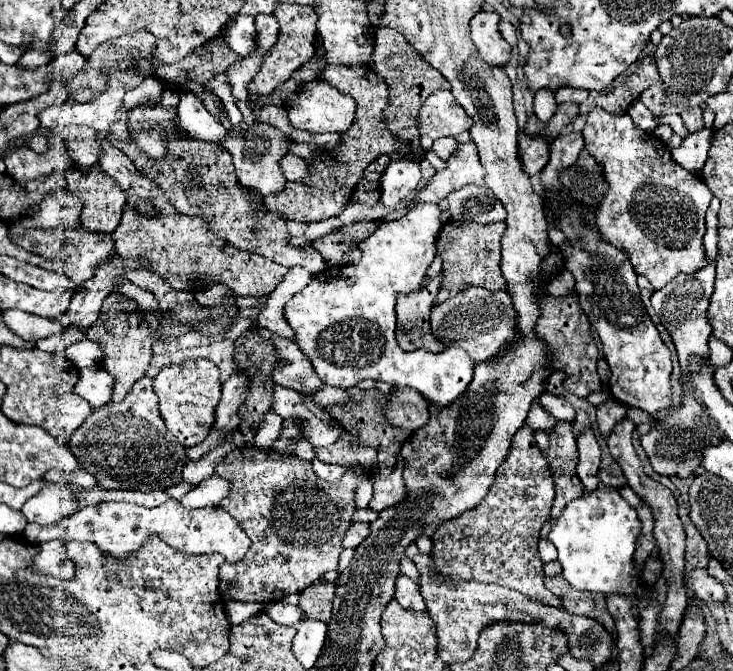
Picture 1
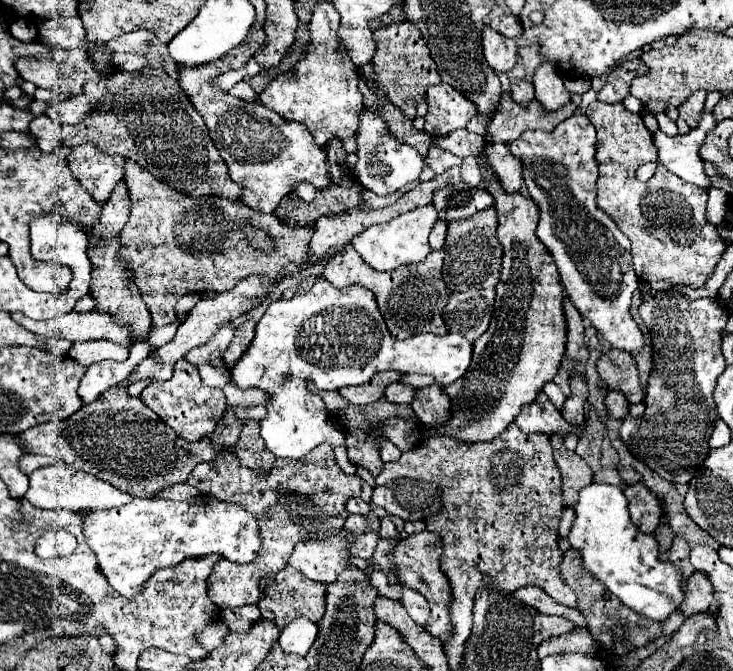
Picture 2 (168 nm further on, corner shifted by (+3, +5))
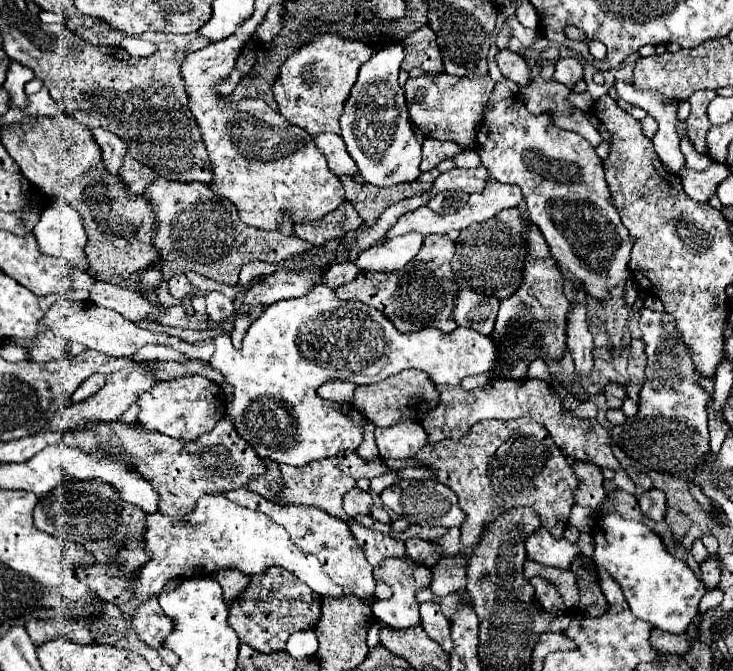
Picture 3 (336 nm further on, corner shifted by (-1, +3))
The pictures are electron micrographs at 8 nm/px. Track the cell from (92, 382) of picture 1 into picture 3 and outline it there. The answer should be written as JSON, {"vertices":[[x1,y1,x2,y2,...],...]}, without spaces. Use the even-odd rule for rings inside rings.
{"vertices":[[92,374,86,382,82,382,82,386,78,386,78,390,72,394,70,400,72,402,82,402,82,400,94,396,104,386,104,382,106,382,106,378,102,374]]}

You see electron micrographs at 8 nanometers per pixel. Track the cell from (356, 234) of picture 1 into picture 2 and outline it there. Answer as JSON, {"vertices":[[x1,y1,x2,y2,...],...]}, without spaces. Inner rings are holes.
{"vertices":[[124,162,124,182,130,194,130,220,120,232,118,256,132,274,134,284,152,312,152,324,172,324,177,320,175,304,184,294,206,290,226,292,252,274,276,280,290,264,304,264,310,258,314,226,290,226,274,214,260,214,252,208,216,196,188,198,156,180,138,162],[242,222,254,222,278,240,278,252,266,254,250,248,240,230]]}

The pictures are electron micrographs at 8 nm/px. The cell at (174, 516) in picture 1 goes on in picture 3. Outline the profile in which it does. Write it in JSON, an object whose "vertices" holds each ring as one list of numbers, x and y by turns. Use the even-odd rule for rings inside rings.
{"vertices":[[202,496,198,500,198,506,194,508,194,514,190,514,190,518,186,518,186,520,178,520,178,518,174,520,174,518,164,516,160,512,158,514,148,514,144,544,146,544,146,552,150,554,150,562,146,566,142,566,138,576,132,580,136,596,158,594,158,592,162,592,166,582,174,580,174,578,212,576,222,568,234,568,234,570,250,576,250,574,262,574,270,566,282,566,288,572,296,574,304,584,308,584,322,598,344,598,346,596,342,586,334,584,326,576,326,572,322,570,322,564,318,562,318,558,314,558,314,554,308,554,308,552,300,550,290,540,290,536,284,530,284,526,278,526,276,522,266,518,266,514,262,514,262,512,248,510,244,506,238,506,238,504,230,502,226,496]]}

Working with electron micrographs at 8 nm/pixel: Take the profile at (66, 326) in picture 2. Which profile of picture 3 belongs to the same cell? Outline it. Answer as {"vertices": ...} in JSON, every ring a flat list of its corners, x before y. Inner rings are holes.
{"vertices":[[58,300,54,304,54,308,50,308,42,320,49,331,58,334,58,337,67,342,76,342,84,344,86,348,92,348,96,352,102,352,106,356,132,356,136,354,142,346,146,344,164,344,170,346,174,350,178,350,180,354,188,356,188,358,198,358,198,360,210,360,214,354,214,344,202,344,202,346,194,346,190,342,184,342,182,338,176,336,168,336,168,334,158,334,158,332,150,332,144,330,140,326,136,326,134,322,126,320,124,316,120,316,114,310,108,308,100,308,94,304,86,304,86,302,70,302,70,300]]}

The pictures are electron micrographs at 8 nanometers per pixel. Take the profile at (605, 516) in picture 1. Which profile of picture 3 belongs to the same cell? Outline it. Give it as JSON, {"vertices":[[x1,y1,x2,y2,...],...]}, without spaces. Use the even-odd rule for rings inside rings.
{"vertices":[[618,514,602,516,594,532,594,562,618,580,632,614,650,622,654,628,670,634,684,634,698,616,698,604,706,586,702,586,686,562,674,558,666,550,662,538,646,524,622,520]]}

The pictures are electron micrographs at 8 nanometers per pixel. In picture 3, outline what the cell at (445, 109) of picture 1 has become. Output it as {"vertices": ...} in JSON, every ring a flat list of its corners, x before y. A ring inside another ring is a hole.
{"vertices":[[446,72,436,76,422,74,418,78,408,78,404,84,412,124,428,138,450,140,460,148,474,146,474,134,478,134,478,126,482,124,482,106,490,100,492,90,494,80,490,76,460,78]]}

